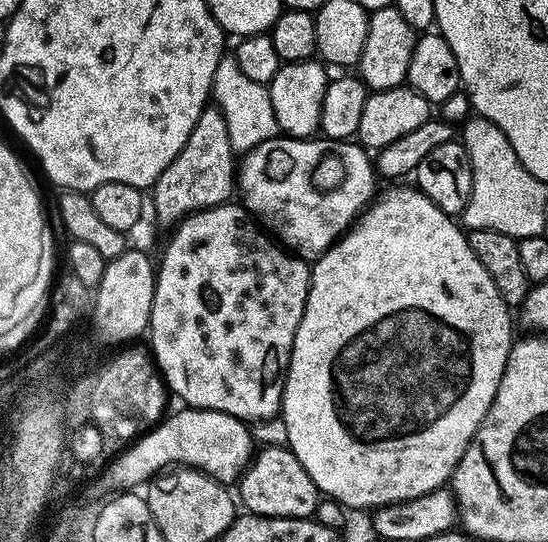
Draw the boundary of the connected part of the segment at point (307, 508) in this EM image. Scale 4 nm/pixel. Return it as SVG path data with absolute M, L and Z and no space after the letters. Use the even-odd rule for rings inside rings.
M285 445L266 446L251 457L249 466L236 483L236 494L247 511L260 516L309 518L318 509L320 491L304 472L300 460ZM238 489L238 490L237 490ZM242 497L242 498L241 498Z

